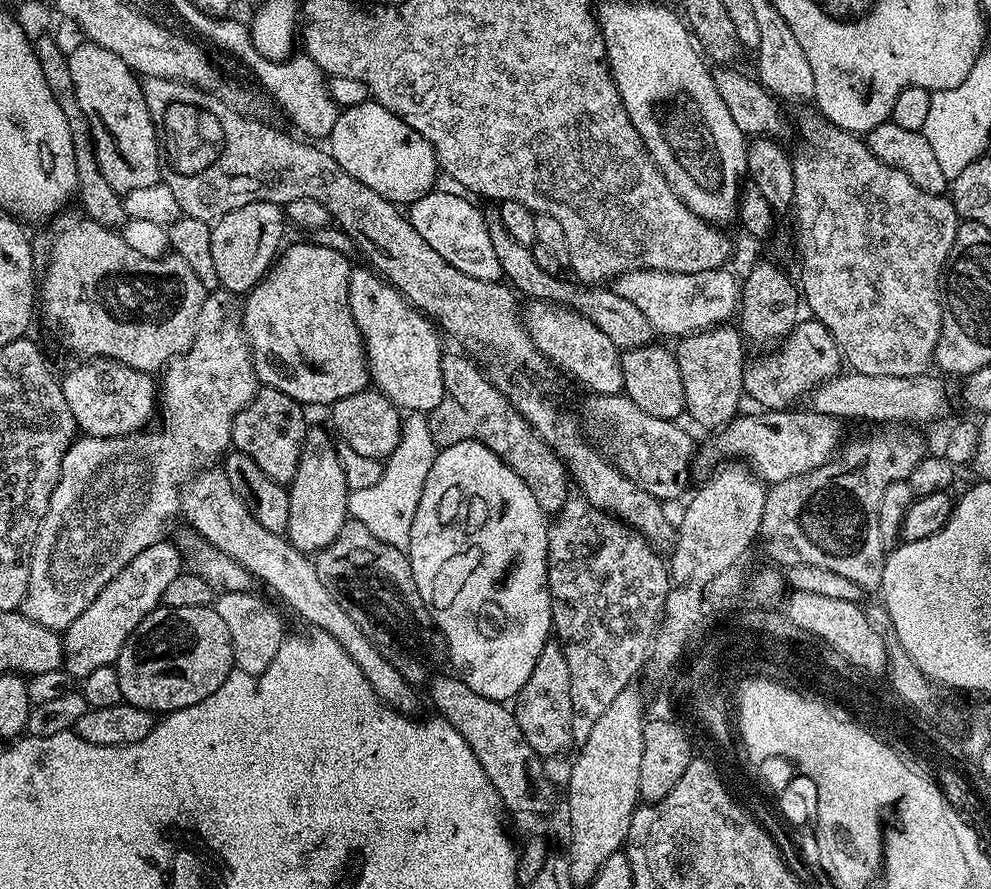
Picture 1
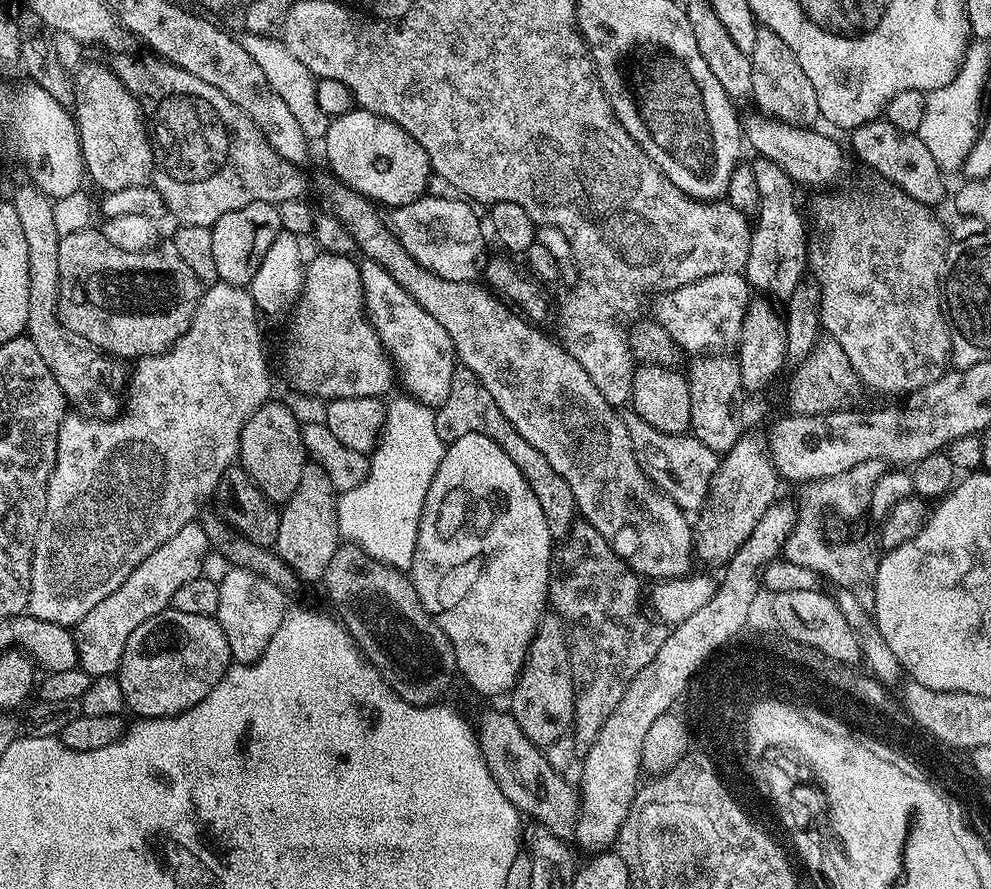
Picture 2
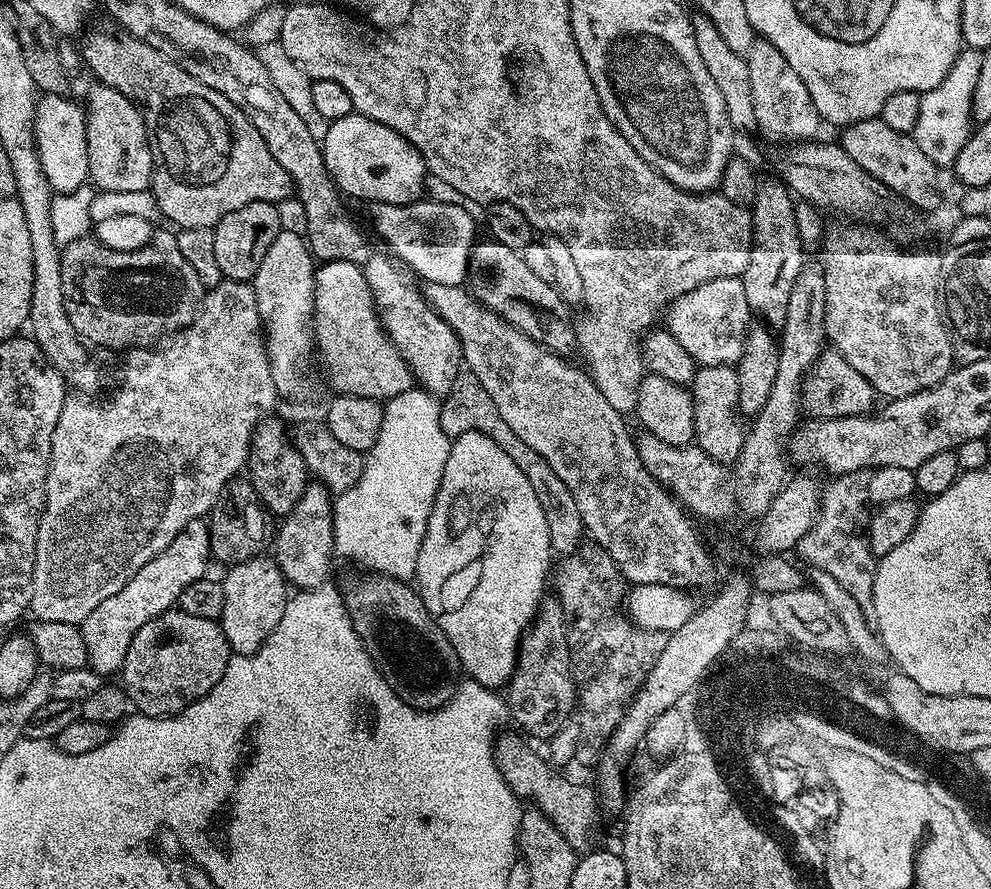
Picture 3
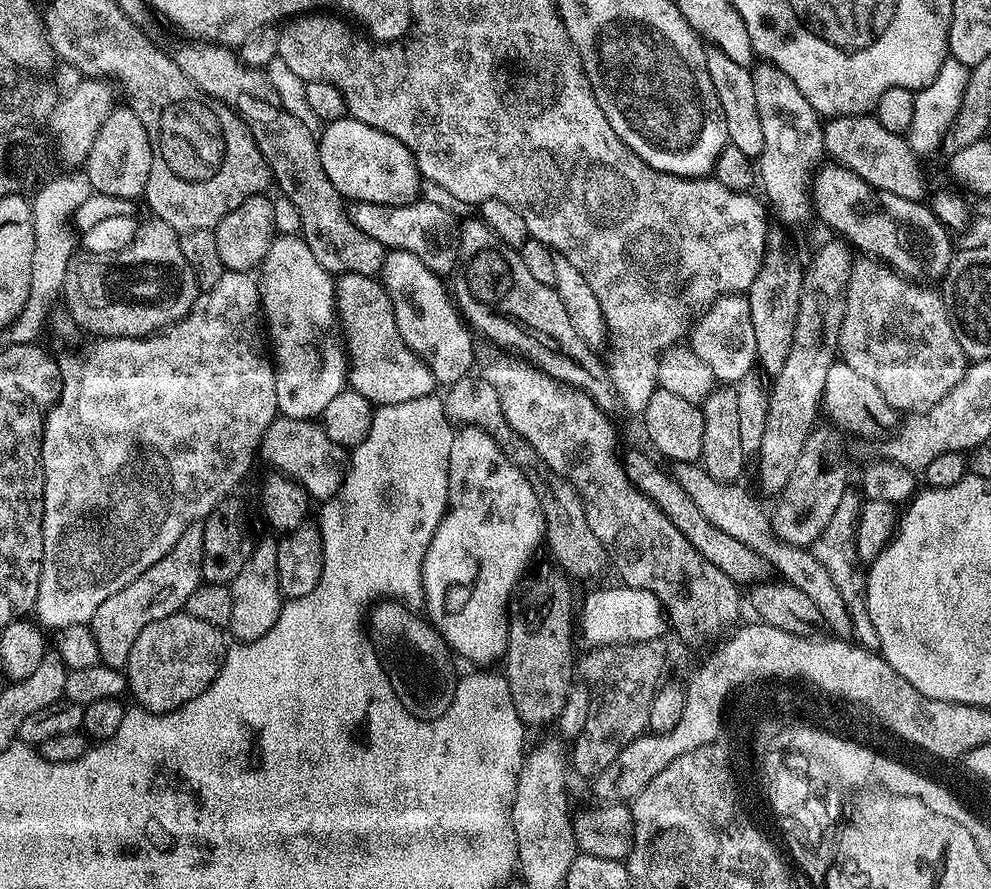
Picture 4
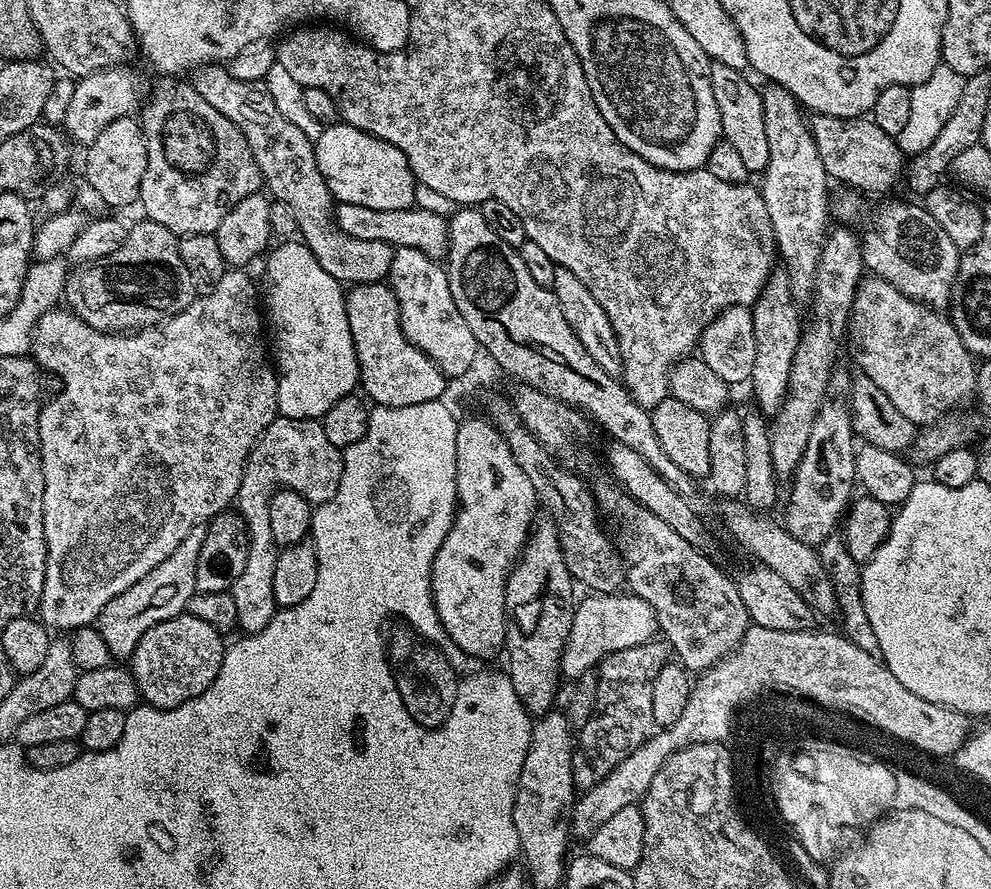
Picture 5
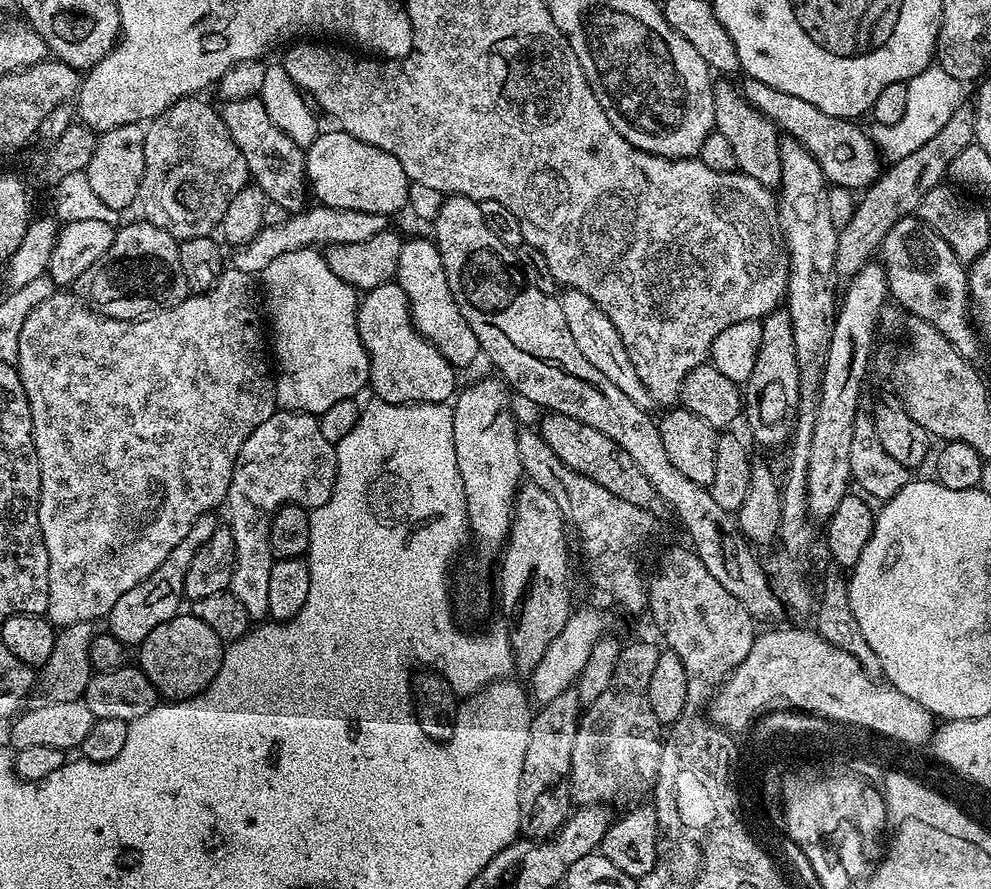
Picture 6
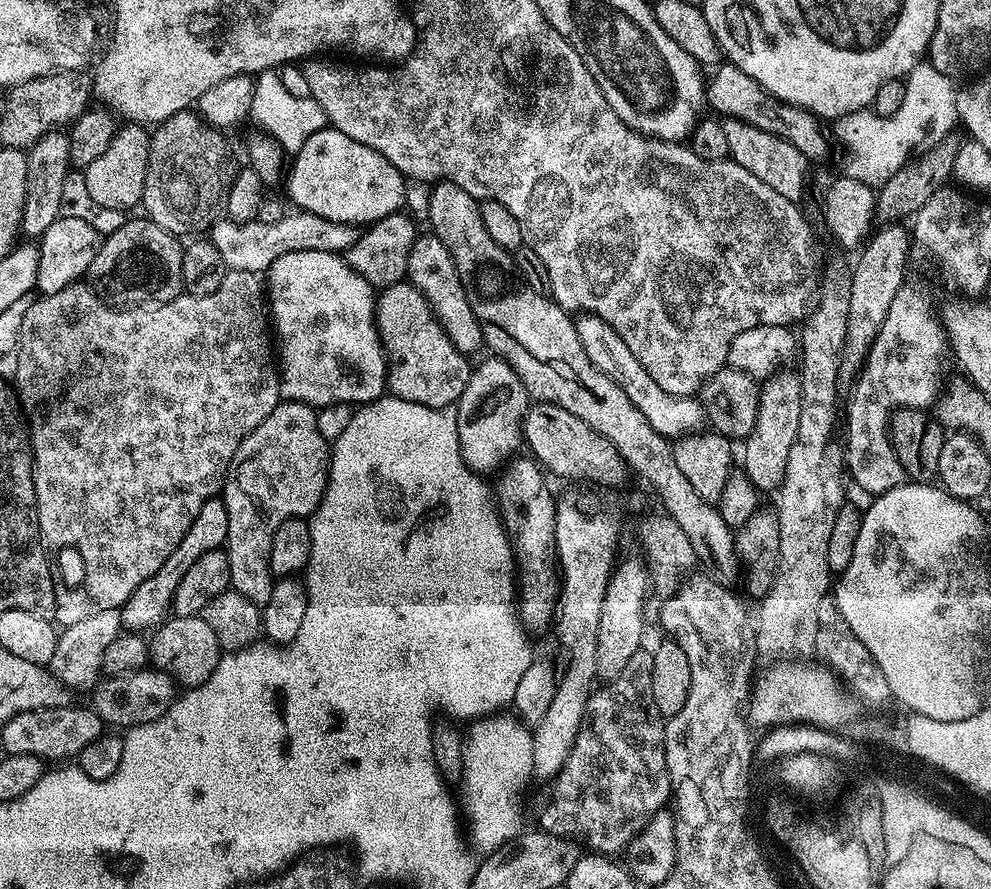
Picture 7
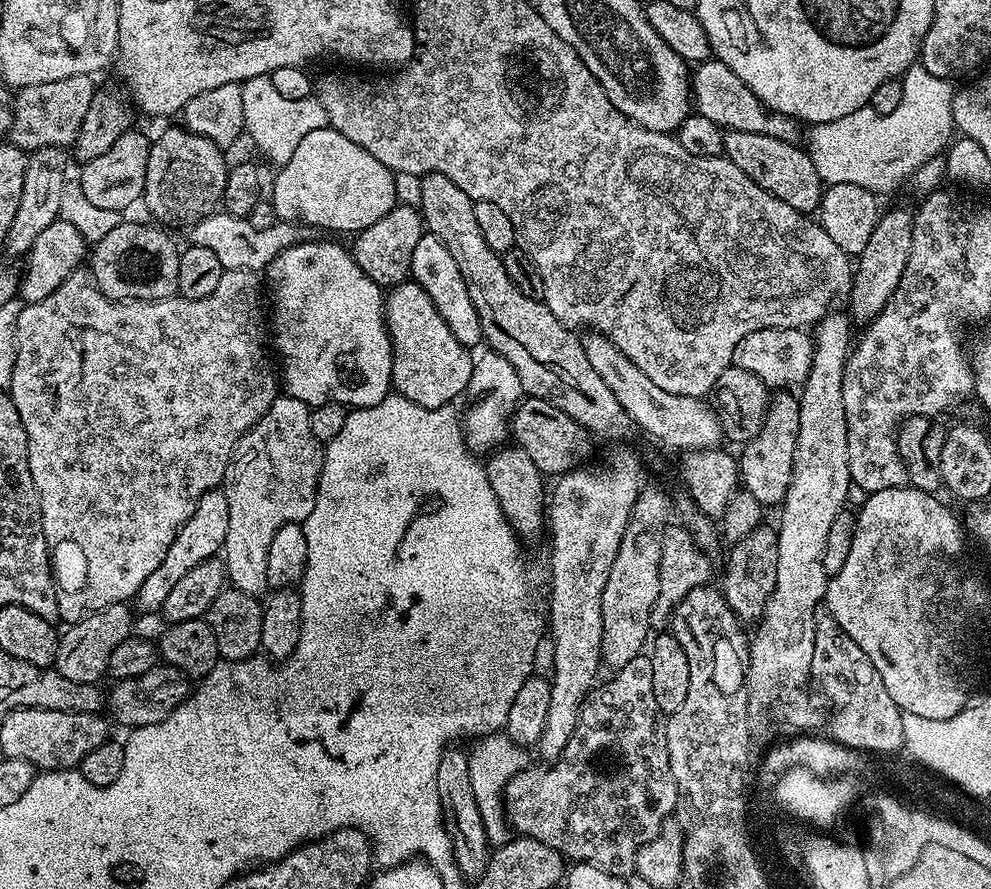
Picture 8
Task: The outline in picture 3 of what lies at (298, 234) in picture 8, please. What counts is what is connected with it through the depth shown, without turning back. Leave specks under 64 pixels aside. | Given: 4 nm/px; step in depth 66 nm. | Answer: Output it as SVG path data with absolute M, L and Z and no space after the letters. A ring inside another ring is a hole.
M421 198L414 204L372 204L372 224L376 227L376 232L392 247L393 252L406 264L409 264L418 275L421 276L421 281L429 284L459 284L463 285L468 279L468 263L470 262L470 254L472 253L472 245L477 243L478 235L476 236L476 224L472 221L472 216L467 212L467 207L464 204L447 204L446 202L438 202L437 200L429 200Z

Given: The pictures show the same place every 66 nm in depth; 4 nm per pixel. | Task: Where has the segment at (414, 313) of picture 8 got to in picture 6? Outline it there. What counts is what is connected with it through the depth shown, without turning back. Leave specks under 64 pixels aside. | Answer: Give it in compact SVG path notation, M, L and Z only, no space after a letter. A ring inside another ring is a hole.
M389 282L367 289L359 297L358 332L368 355L368 383L386 404L442 404L457 395L457 369L433 346L412 323L408 299L402 286Z

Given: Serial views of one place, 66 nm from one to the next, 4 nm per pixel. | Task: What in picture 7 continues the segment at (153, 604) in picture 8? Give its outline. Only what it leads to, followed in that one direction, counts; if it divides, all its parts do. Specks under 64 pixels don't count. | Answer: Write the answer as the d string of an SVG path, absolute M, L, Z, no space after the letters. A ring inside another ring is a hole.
M223 499L208 500L206 506L202 506L202 510L198 510L198 518L194 518L194 522L190 526L190 530L186 530L182 542L178 542L178 546L174 546L170 558L166 558L166 562L162 562L162 566L158 566L158 570L154 570L154 574L150 574L150 578L146 578L146 582L142 582L142 586L138 586L138 590L134 590L134 594L130 594L124 607L119 609L121 625L127 631L137 634L143 633L145 631L143 628L155 629L169 615L172 599L186 570L190 570L190 566L194 566L194 562L198 558L202 558L202 554L221 547L227 541L229 526L230 518L226 514Z

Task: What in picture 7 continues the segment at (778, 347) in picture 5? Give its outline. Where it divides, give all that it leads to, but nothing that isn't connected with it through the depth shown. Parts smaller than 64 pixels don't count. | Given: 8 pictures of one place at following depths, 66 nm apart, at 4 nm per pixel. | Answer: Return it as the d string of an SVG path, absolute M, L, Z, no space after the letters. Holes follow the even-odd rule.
M777 370L759 385L760 401L757 406L754 430L743 441L744 464L742 471L761 493L775 493L786 474L786 458L790 458L790 446L798 435L798 421L802 415L802 386L795 371Z

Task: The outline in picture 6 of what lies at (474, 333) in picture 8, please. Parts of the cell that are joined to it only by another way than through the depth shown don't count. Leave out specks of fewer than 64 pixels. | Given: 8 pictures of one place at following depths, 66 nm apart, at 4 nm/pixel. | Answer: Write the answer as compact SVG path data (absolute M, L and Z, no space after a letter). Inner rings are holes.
M431 239L404 240L402 254L398 254L395 283L400 284L406 294L408 311L412 313L412 323L415 324L416 331L422 333L439 350L446 362L450 362L457 370L463 370L467 364L481 359L478 338L474 338L470 322L462 318L462 310L458 310L458 302L454 302L450 282L446 282L446 270L442 266L440 251Z

